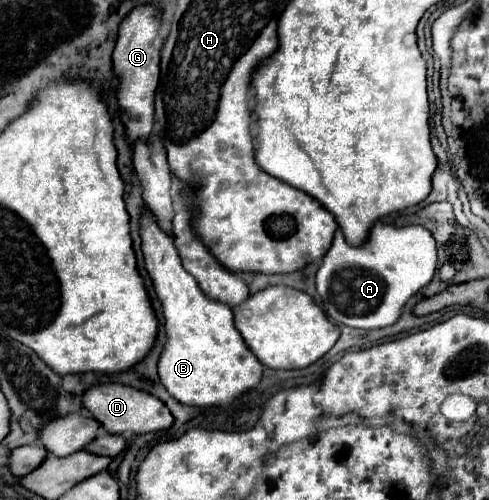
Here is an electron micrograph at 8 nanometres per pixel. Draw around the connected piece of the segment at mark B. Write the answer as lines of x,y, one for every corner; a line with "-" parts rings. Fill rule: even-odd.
146,211
140,219
140,235
146,271
152,277
166,319
168,341
158,363
162,385
182,405
230,405
242,393
254,389
260,383
264,365
244,345
244,339
234,327
232,309
204,297
194,277
182,267
178,251
174,247
174,239
156,225
156,219
150,211

